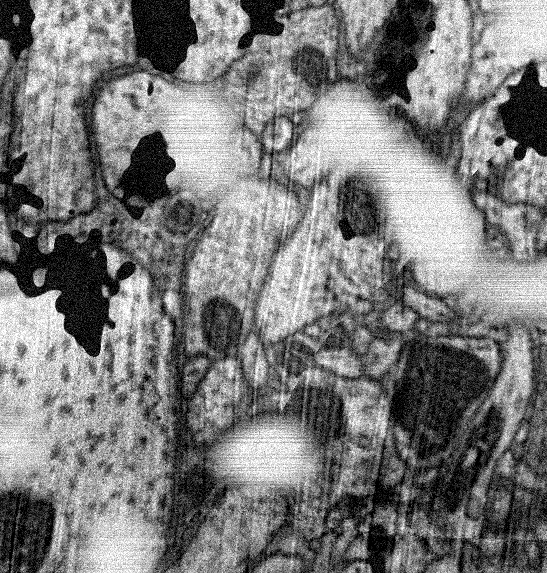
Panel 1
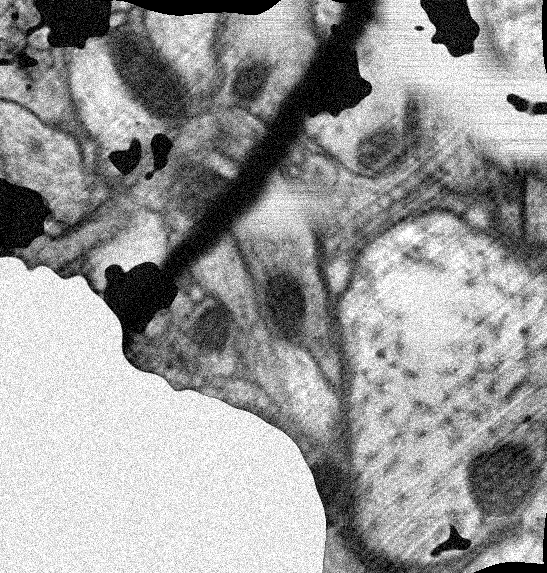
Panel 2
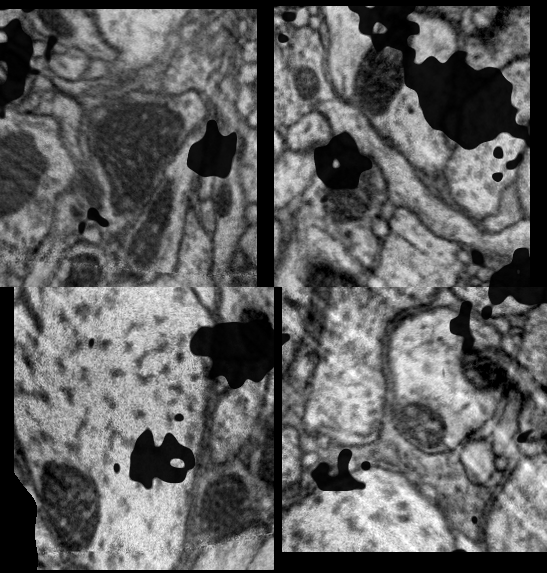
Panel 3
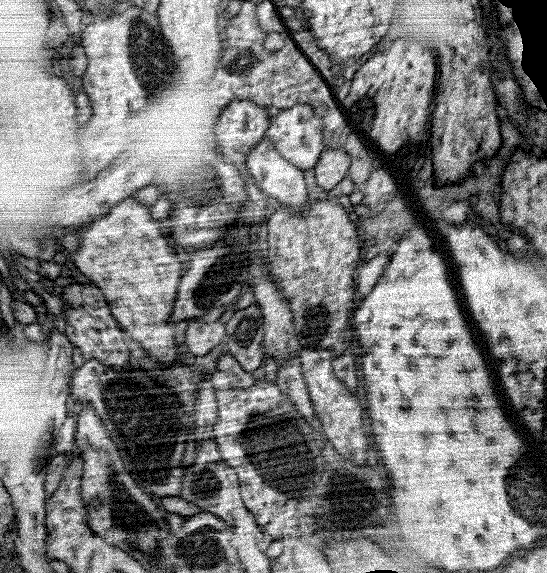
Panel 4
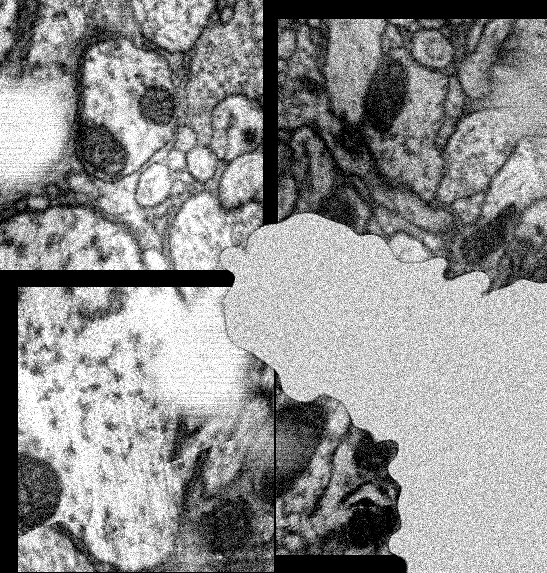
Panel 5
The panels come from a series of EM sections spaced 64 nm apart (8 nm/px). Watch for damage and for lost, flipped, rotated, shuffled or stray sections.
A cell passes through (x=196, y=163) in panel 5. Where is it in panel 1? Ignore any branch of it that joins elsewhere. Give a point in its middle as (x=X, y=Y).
(x=245, y=152)

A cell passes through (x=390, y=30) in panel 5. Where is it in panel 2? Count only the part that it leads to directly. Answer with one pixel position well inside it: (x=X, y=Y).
(x=134, y=22)

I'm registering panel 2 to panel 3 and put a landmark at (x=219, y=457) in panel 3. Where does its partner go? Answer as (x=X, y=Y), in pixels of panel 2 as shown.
(x=329, y=447)

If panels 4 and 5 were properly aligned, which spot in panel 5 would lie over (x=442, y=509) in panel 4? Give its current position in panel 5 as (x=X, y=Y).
(x=142, y=518)

